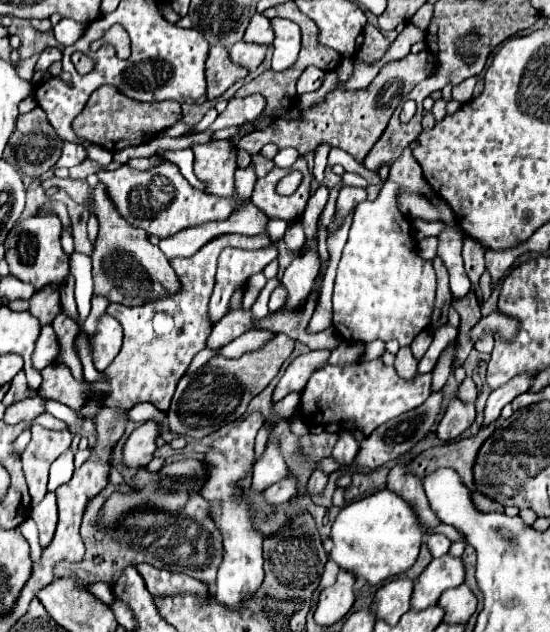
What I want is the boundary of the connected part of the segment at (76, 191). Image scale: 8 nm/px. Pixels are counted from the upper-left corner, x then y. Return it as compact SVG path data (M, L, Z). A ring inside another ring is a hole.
M51 177L51 179L43 181L45 189L49 189L51 185L57 185L57 187L65 189L71 195L71 199L77 201L77 203L85 203L87 197L89 197L89 185L87 185L87 181L81 181L81 179L71 179L71 177L57 179L57 177Z

